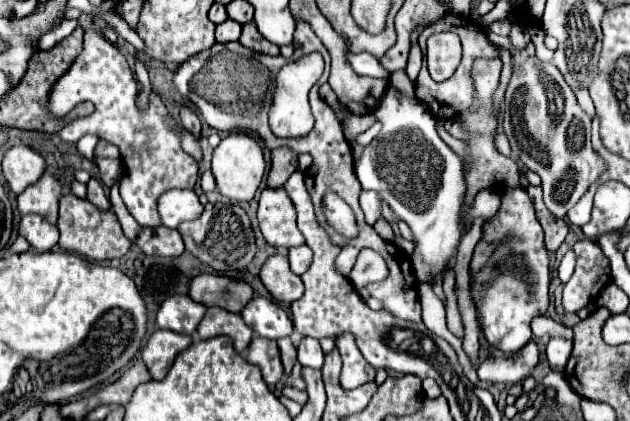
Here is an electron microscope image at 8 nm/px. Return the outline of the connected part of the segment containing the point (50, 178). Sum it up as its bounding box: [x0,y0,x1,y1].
[17,172,61,224]

